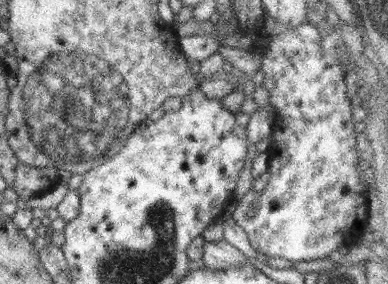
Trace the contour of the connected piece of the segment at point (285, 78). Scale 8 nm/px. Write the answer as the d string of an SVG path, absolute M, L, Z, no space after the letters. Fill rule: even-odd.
M306 22L296 28L296 30L278 34L274 40L266 43L265 48L262 50L262 69L264 72L263 87L268 90L270 102L276 108L274 124L270 132L273 140L264 146L269 159L268 172L270 173L270 178L264 191L257 192L254 189L249 190L239 201L236 201L236 209L231 218L232 221L235 221L236 224L244 229L252 248L254 248L256 252L260 252L262 255L265 254L268 257L280 256L280 258L286 258L286 260L290 260L293 263L302 262L302 260L324 260L324 258L328 258L332 252L337 251L338 248L349 247L354 238L360 238L360 236L366 232L366 229L368 229L368 206L372 200L372 194L370 194L370 200L368 200L366 194L364 194L364 186L360 184L360 174L358 174L357 166L361 162L360 156L364 154L356 149L356 130L359 127L353 121L350 99L346 95L346 89L348 87L346 85L346 70L336 61L335 53L322 51L322 40L324 40L324 38L320 36L318 28L310 24L310 22ZM280 49L286 54L286 58L292 62L294 70L286 70L286 72L280 70Z

